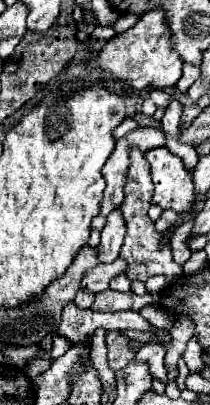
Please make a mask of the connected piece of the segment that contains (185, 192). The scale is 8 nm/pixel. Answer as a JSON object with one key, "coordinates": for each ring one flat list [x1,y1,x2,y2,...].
{"coordinates":[[164,146,148,150,146,160,152,168,152,182,156,186,152,204,170,208,174,212,190,210,194,202,194,184,192,176,186,172,182,160,170,154]]}

